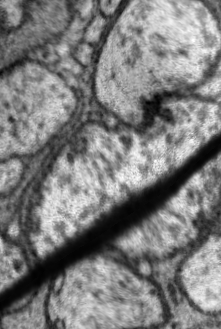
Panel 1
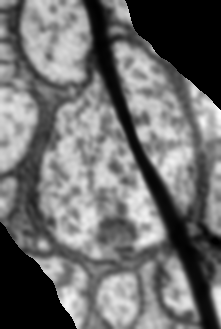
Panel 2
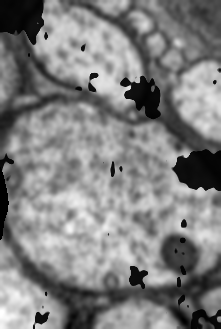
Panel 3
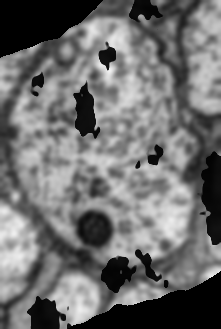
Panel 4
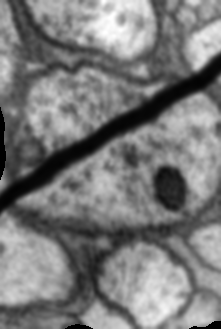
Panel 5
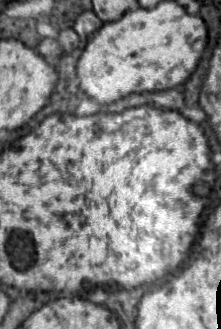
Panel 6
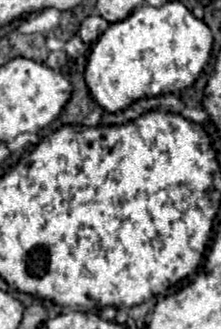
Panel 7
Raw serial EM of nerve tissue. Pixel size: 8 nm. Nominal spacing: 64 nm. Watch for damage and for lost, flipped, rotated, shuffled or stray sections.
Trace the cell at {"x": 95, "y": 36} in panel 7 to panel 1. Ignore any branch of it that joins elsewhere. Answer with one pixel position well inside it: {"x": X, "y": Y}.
{"x": 97, "y": 28}

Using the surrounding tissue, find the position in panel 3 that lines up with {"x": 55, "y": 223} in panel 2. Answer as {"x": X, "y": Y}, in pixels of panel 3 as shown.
{"x": 211, "y": 210}

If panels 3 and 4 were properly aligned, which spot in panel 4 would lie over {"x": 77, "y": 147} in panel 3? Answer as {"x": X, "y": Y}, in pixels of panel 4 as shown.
{"x": 128, "y": 84}

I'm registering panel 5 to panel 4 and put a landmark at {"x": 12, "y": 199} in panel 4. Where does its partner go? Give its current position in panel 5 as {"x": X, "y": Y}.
{"x": 101, "y": 248}

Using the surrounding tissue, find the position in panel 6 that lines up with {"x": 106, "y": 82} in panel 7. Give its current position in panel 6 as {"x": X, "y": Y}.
{"x": 97, "y": 76}

